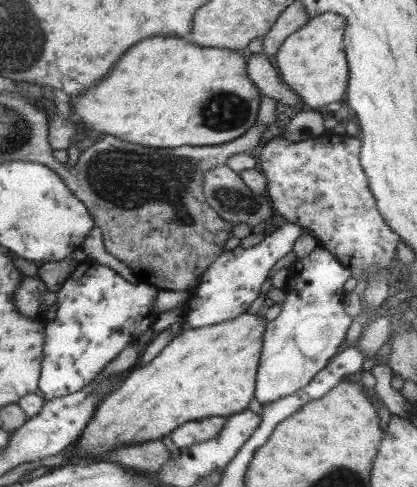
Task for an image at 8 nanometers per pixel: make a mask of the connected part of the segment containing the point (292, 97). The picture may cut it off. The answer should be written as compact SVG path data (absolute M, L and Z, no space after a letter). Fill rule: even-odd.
M264 52L252 53L247 60L247 72L260 94L292 108L300 108L304 105L301 98L278 77L276 69Z

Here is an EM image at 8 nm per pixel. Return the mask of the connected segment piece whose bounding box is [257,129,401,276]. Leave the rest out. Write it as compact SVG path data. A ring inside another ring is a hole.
M342 129L326 130L321 135L302 142L290 142L279 135L263 146L257 164L268 181L266 194L280 216L287 218L290 223L310 229L319 246L332 253L350 272L358 271L364 276L370 276L390 266L392 259L397 257L396 247L401 239L386 224L377 209L376 199L361 165L360 153L360 137L344 134Z

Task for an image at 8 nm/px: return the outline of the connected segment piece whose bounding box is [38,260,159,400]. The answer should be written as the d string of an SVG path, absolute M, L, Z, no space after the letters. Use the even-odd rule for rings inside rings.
M87 260L80 264L78 268L73 272L72 276L70 276L66 281L61 284L61 287L57 290L57 302L58 302L58 312L56 312L55 317L45 323L44 333L44 356L41 362L41 374L38 384L38 389L44 392L45 400L52 400L53 398L58 398L59 396L64 396L66 394L70 394L72 392L78 392L82 390L87 384L91 384L102 369L120 354L124 348L126 348L131 342L137 341L138 336L140 336L143 332L148 332L157 318L157 314L154 312L154 301L156 301L156 295L158 294L159 289L157 287L153 287L152 285L146 283L136 283L132 284L131 282L126 281L120 274L117 274L113 269L110 269L108 266L93 262L91 260Z

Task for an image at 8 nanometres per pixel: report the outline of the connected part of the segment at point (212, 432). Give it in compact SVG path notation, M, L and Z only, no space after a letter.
M217 416L203 417L181 424L169 436L178 448L189 447L199 442L212 440L219 432L222 432L226 421L226 418Z

